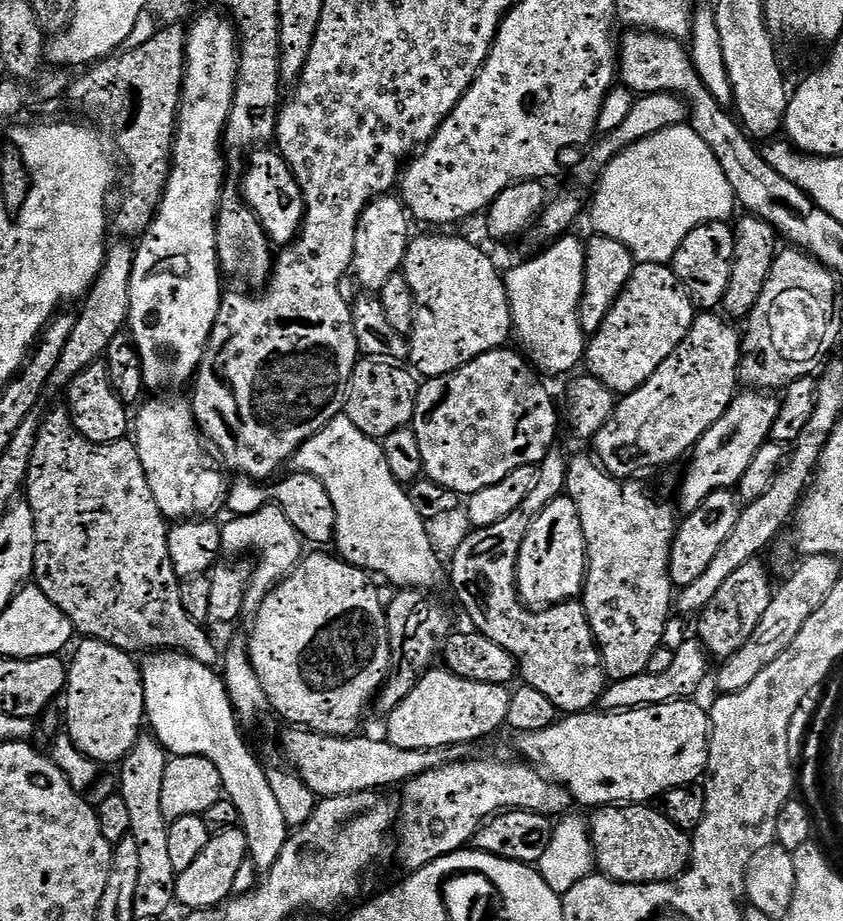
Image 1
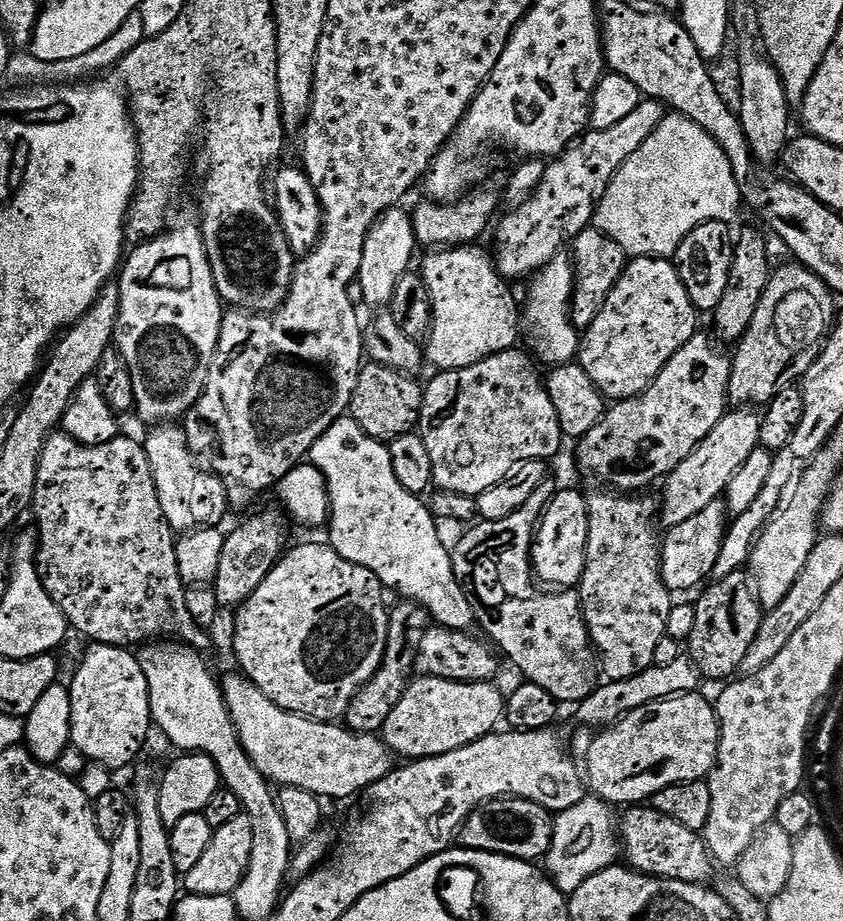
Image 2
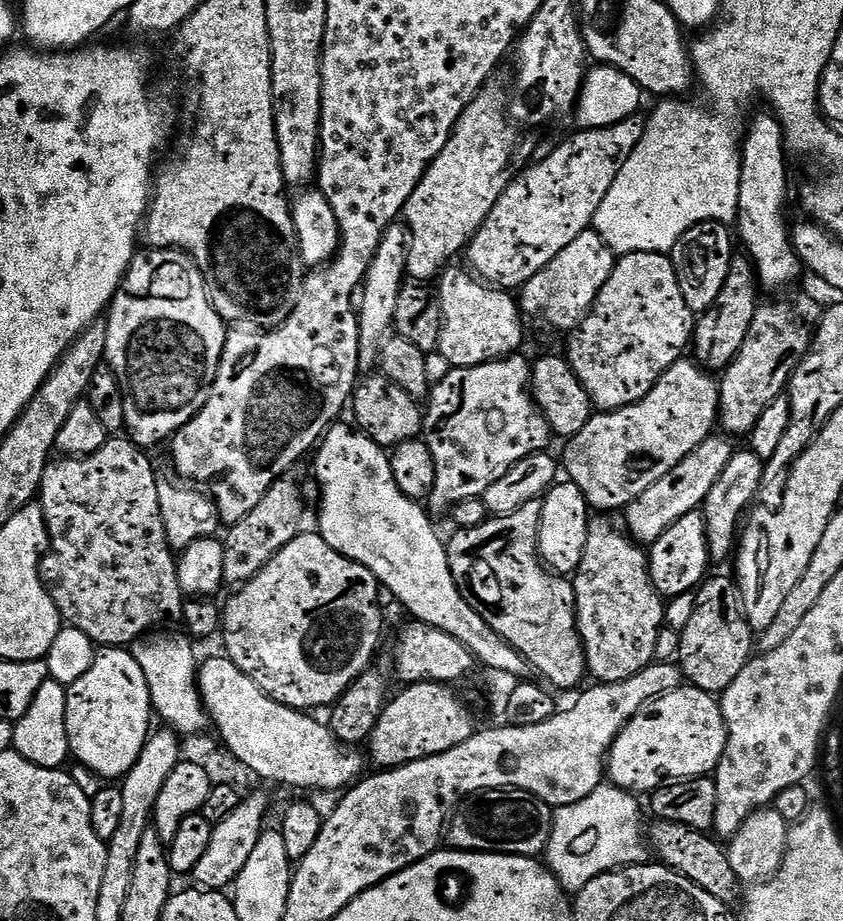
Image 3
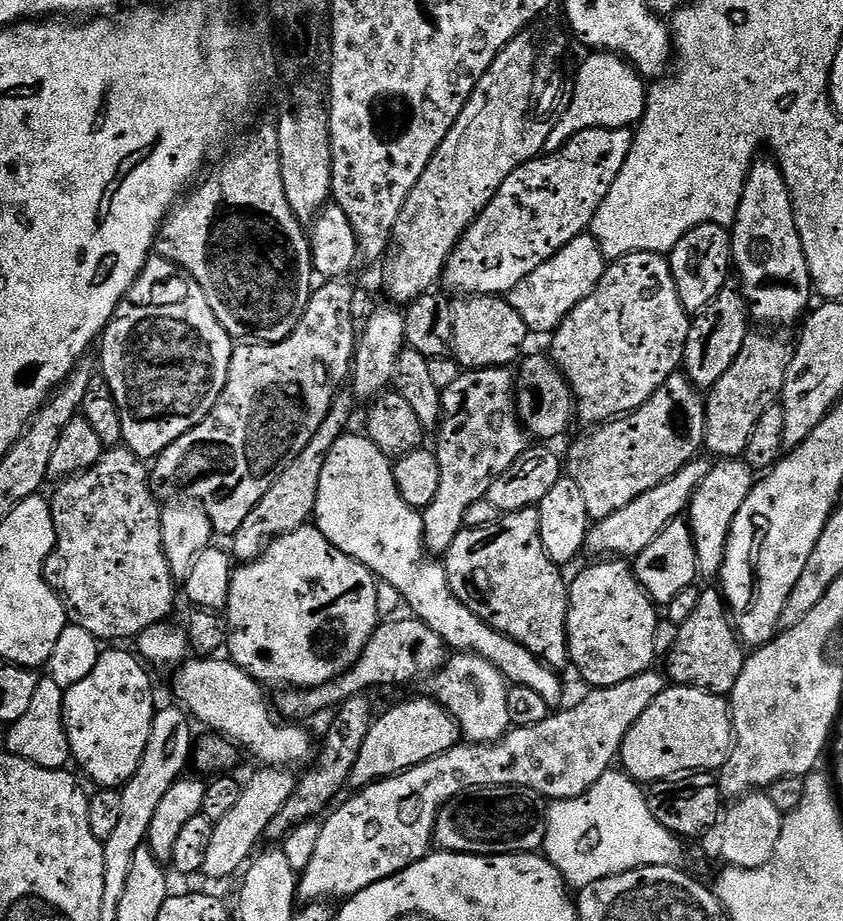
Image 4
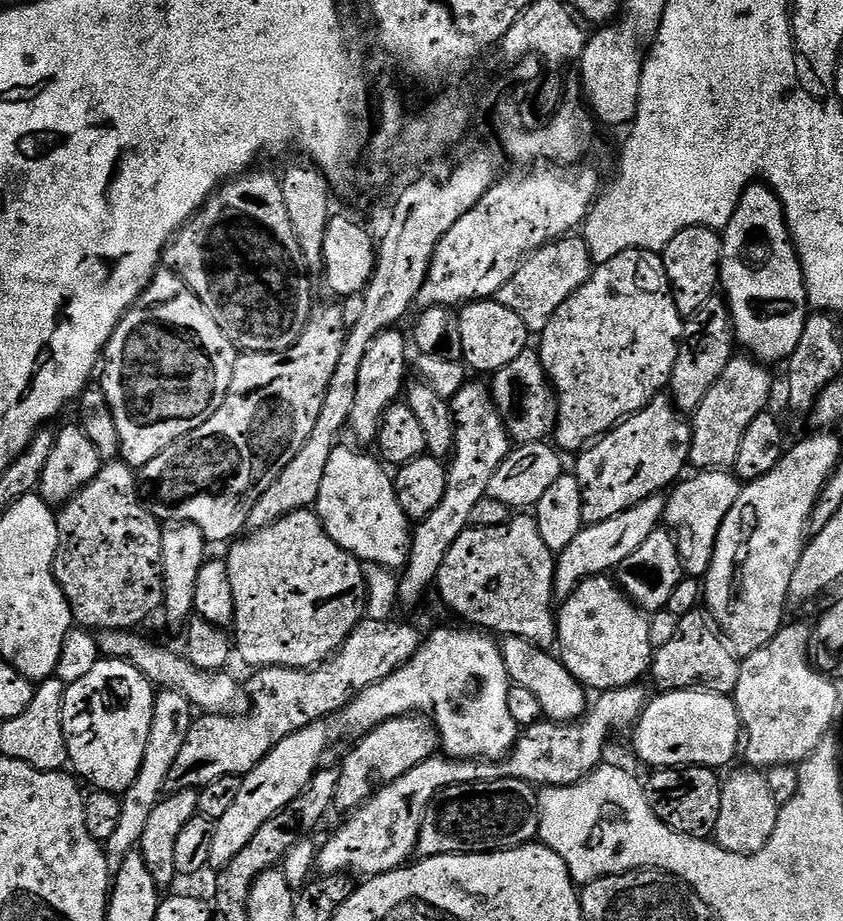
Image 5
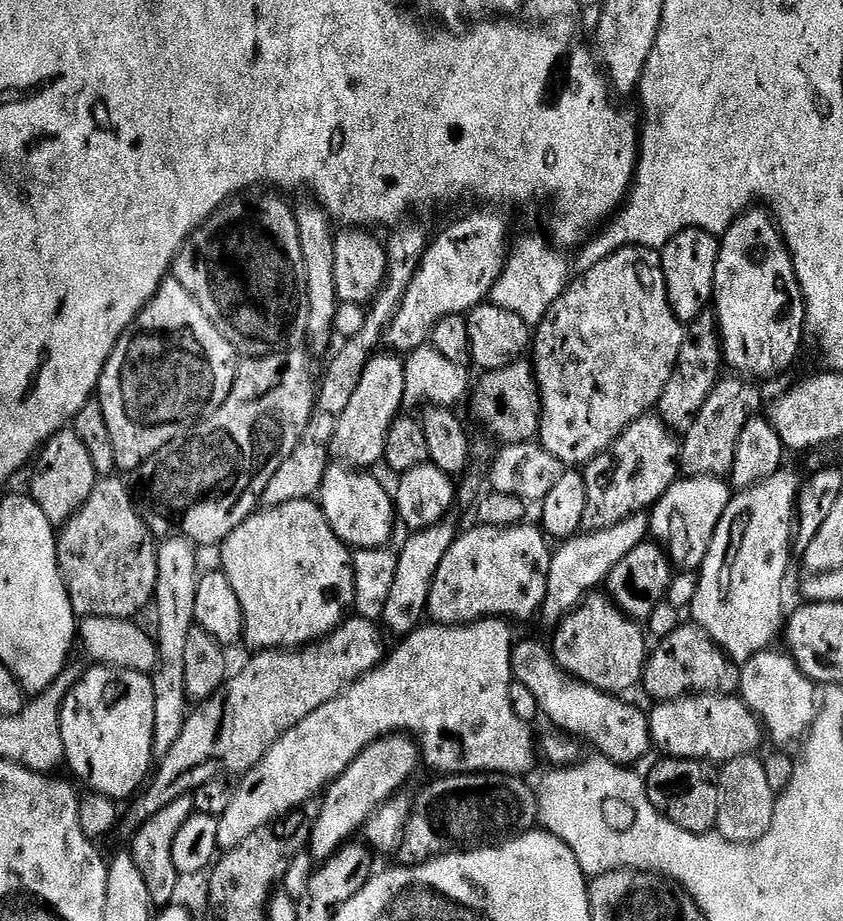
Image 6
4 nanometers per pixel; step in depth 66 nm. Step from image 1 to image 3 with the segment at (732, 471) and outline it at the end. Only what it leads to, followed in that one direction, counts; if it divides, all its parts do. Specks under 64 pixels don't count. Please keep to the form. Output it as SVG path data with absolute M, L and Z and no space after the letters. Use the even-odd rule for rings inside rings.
M719 435L709 436L691 454L682 458L682 462L678 462L678 466L674 466L666 478L658 478L650 490L638 494L638 498L623 509L623 527L637 544L651 546L658 538L662 538L662 534L666 534L666 530L670 530L670 526L674 526L674 522L678 522L678 518L686 518L686 514L697 511L703 505L710 490L714 488L714 482L722 478L722 470L726 470L732 460L733 441Z

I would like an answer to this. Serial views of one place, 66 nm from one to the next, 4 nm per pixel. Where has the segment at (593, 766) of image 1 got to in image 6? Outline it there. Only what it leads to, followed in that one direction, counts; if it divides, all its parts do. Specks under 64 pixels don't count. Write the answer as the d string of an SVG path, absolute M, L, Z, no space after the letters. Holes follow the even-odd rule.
M739 695L687 696L681 700L657 703L655 707L650 712L652 742L669 757L707 760L722 766L728 760L755 753L756 747L766 740L760 717L746 706Z

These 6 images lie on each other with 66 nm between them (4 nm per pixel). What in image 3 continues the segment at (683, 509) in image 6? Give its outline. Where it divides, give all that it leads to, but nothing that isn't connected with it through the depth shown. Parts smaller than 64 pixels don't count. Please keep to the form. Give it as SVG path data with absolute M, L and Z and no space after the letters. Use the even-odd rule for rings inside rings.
M751 450L743 451L733 451L731 462L726 466L726 470L722 470L722 478L718 478L718 482L714 482L714 488L710 490L710 494L702 505L706 538L708 539L708 555L713 561L724 560L727 556L729 559L733 553L738 542L738 525L745 513L749 511L750 505L753 503L751 500L755 498L760 483L765 483L766 480L765 461L758 459Z

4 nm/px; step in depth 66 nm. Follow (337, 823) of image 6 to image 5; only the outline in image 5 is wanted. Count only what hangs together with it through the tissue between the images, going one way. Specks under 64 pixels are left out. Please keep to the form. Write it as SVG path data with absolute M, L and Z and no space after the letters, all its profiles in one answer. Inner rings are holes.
M409 714L390 718L382 722L374 731L359 737L348 752L344 764L339 765L338 794L336 795L337 813L351 814L365 804L378 788L402 778L414 766L432 759L438 752L436 726L431 719L420 714Z

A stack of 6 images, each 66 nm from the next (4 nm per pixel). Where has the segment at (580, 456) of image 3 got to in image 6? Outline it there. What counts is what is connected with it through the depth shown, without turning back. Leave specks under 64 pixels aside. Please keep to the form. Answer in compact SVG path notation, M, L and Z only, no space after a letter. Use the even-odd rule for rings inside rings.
M649 414L638 418L627 428L605 452L598 454L583 469L586 482L586 510L582 514L581 529L585 532L610 530L610 526L618 526L626 518L639 512L647 513L670 490L670 486L681 475L680 445L677 433L664 425L659 415Z

